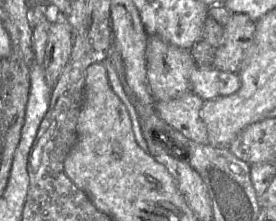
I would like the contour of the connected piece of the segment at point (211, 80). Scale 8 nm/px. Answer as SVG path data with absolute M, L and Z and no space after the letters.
M196 67L190 75L190 90L204 101L234 94L239 88L238 73Z

